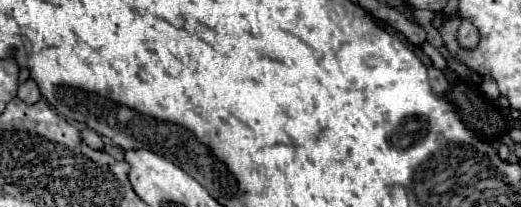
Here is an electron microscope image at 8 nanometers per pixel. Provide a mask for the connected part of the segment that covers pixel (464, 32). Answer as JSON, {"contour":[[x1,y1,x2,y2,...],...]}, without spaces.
{"contour":[[463,20,457,32,457,40,462,48,472,50,476,48,480,40,478,30,468,20]]}

